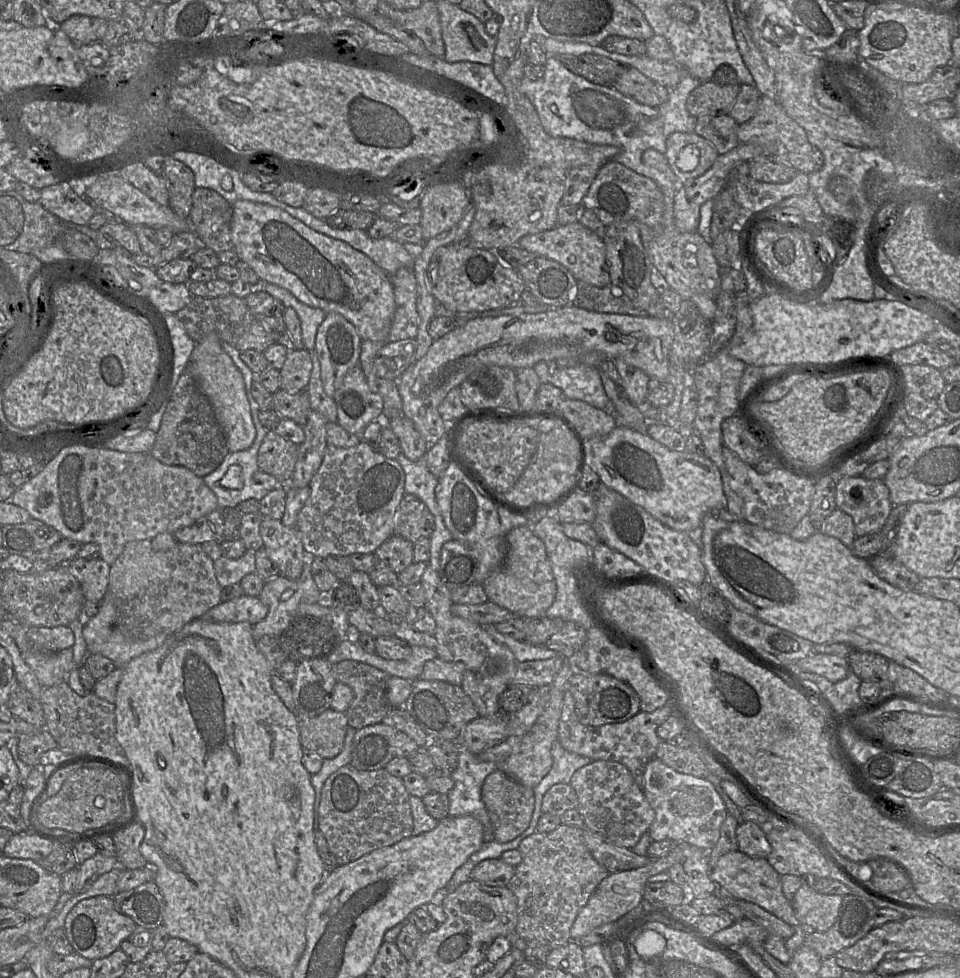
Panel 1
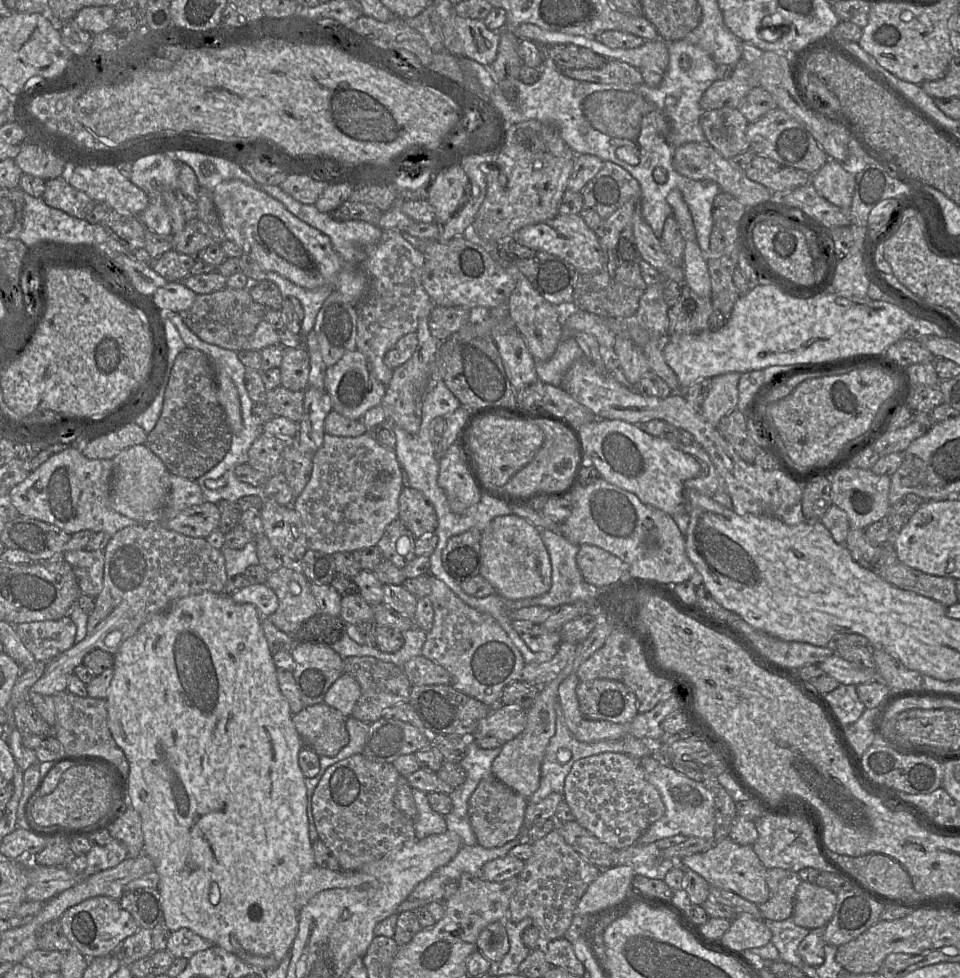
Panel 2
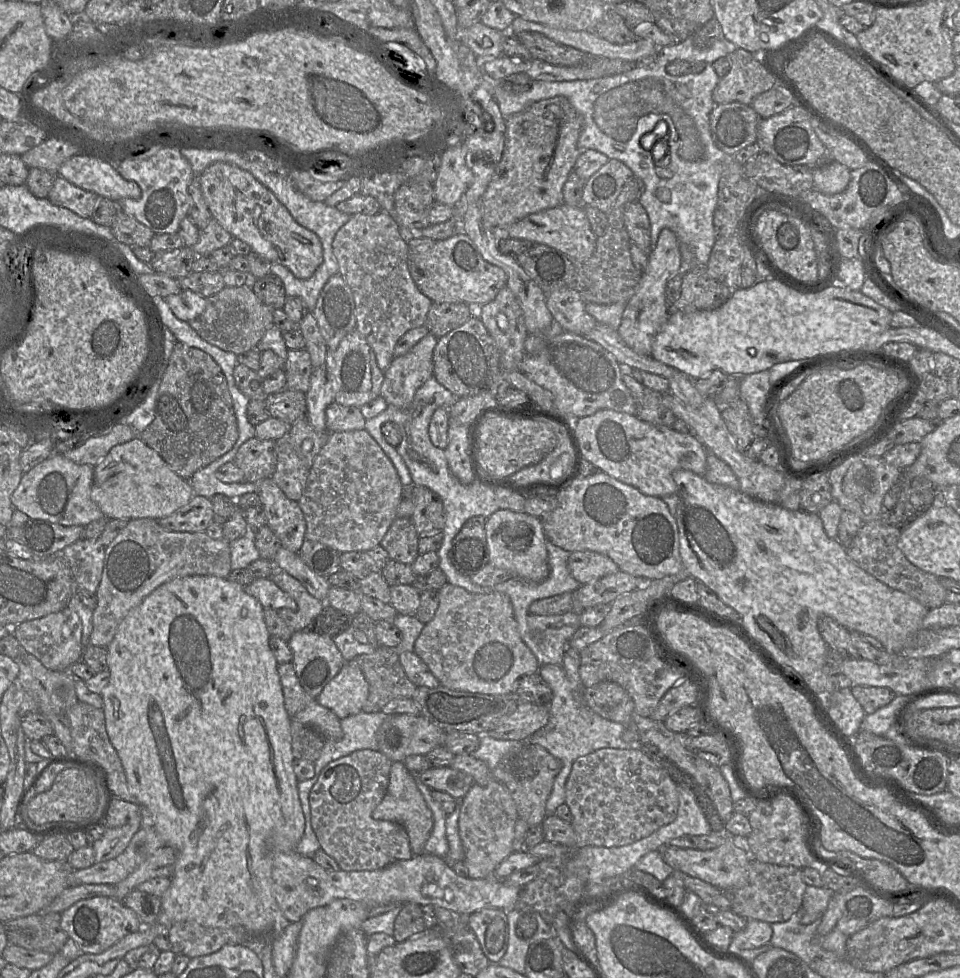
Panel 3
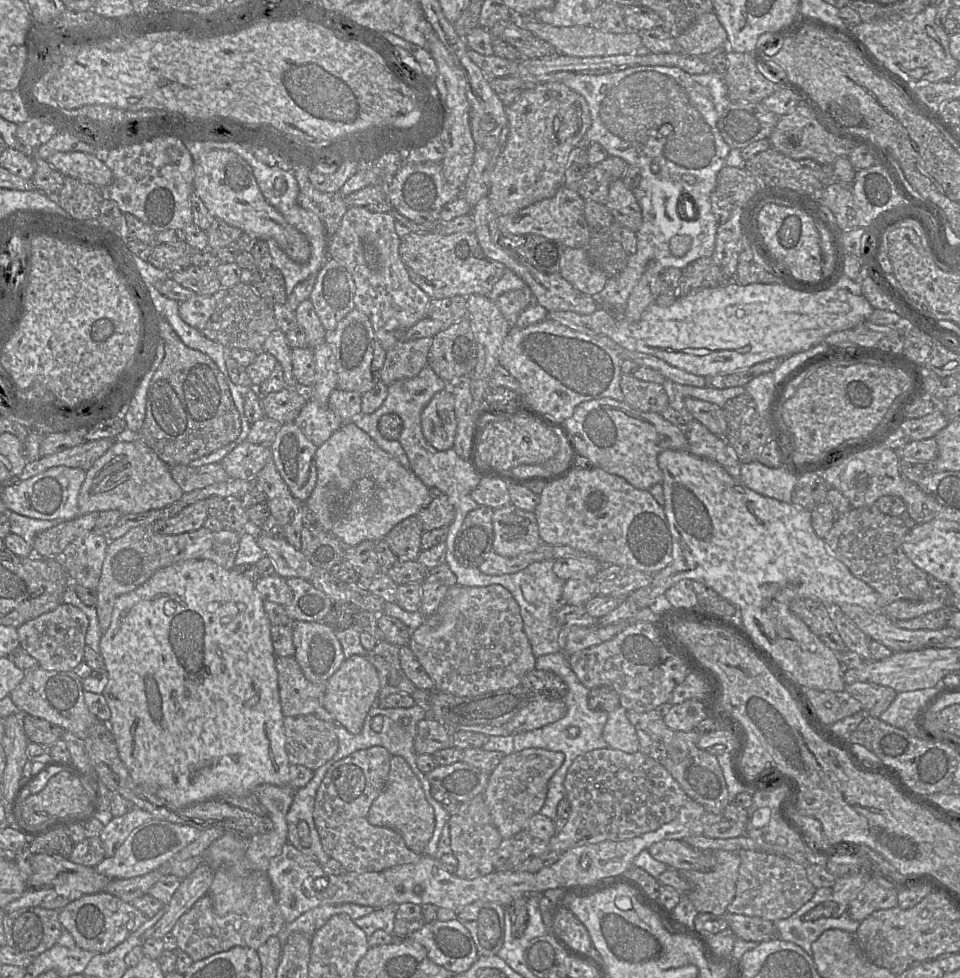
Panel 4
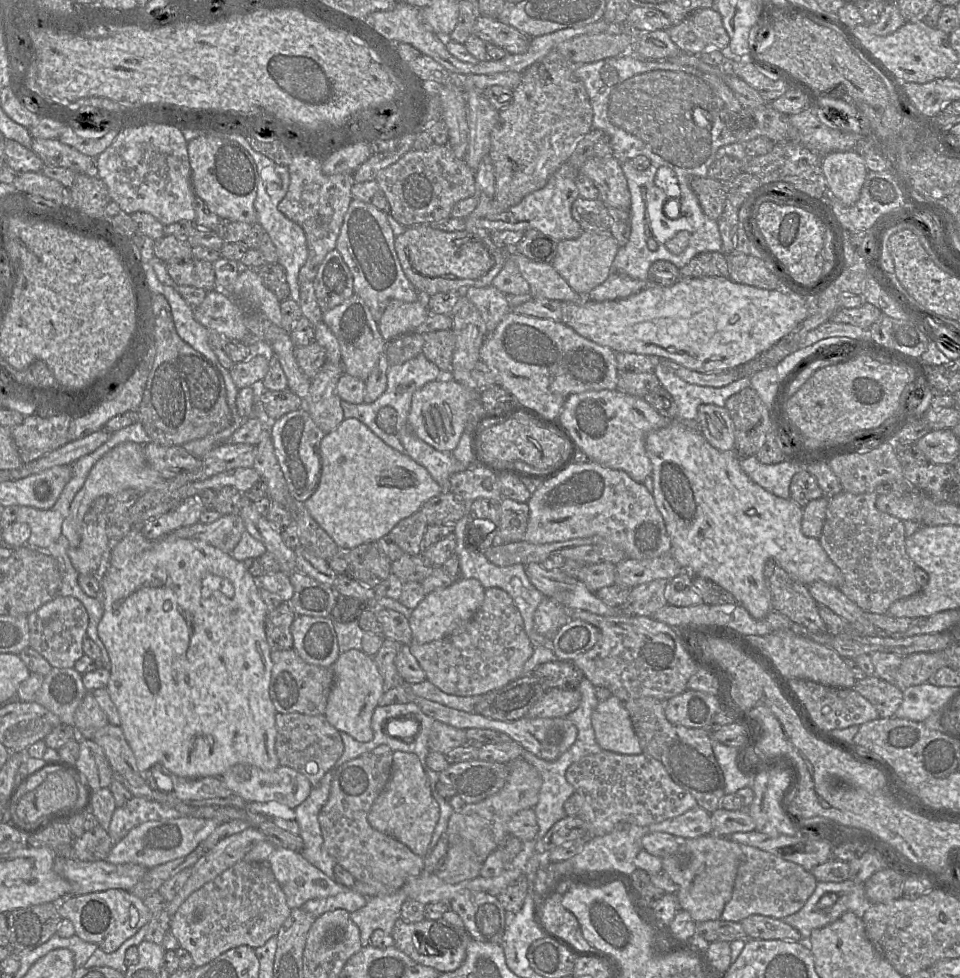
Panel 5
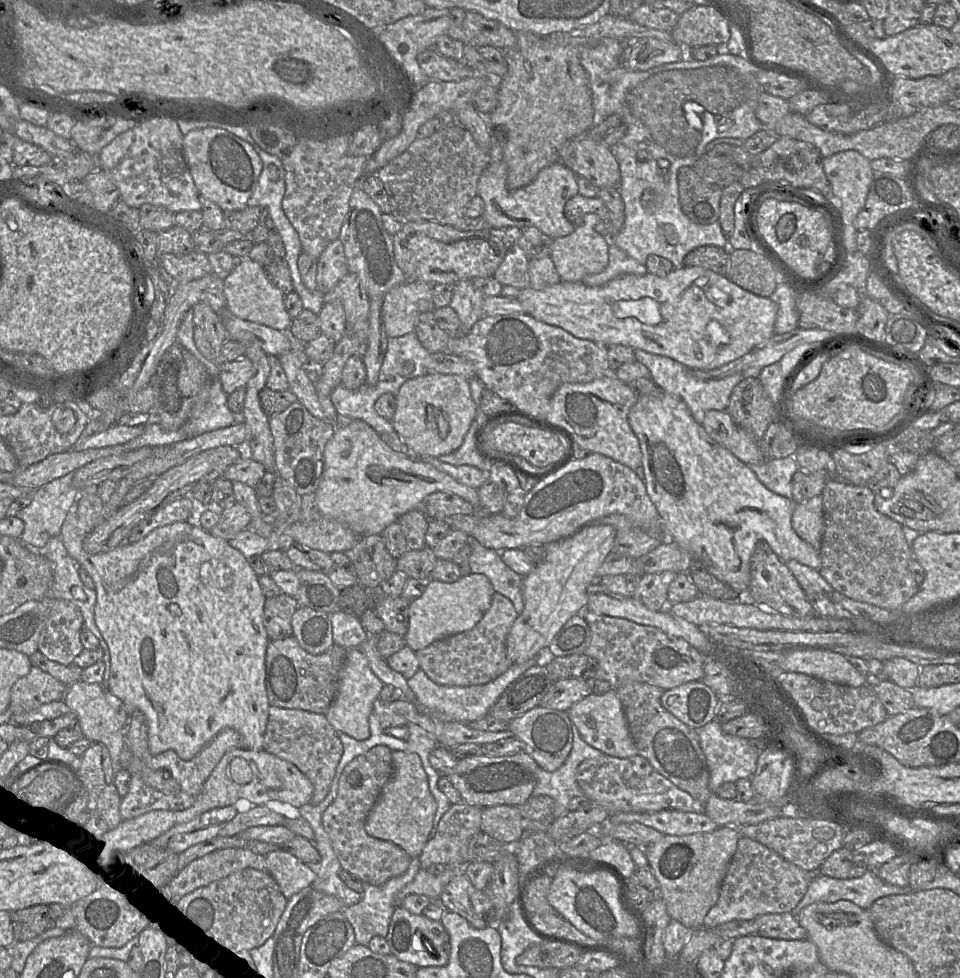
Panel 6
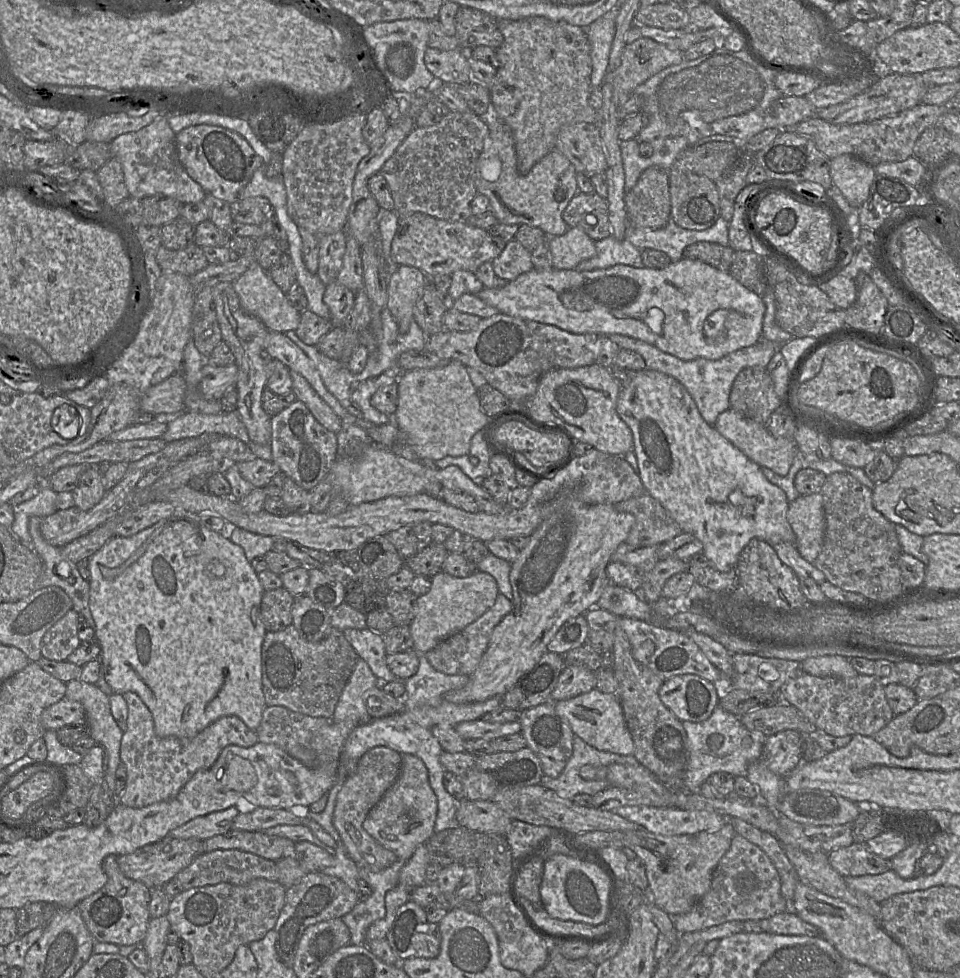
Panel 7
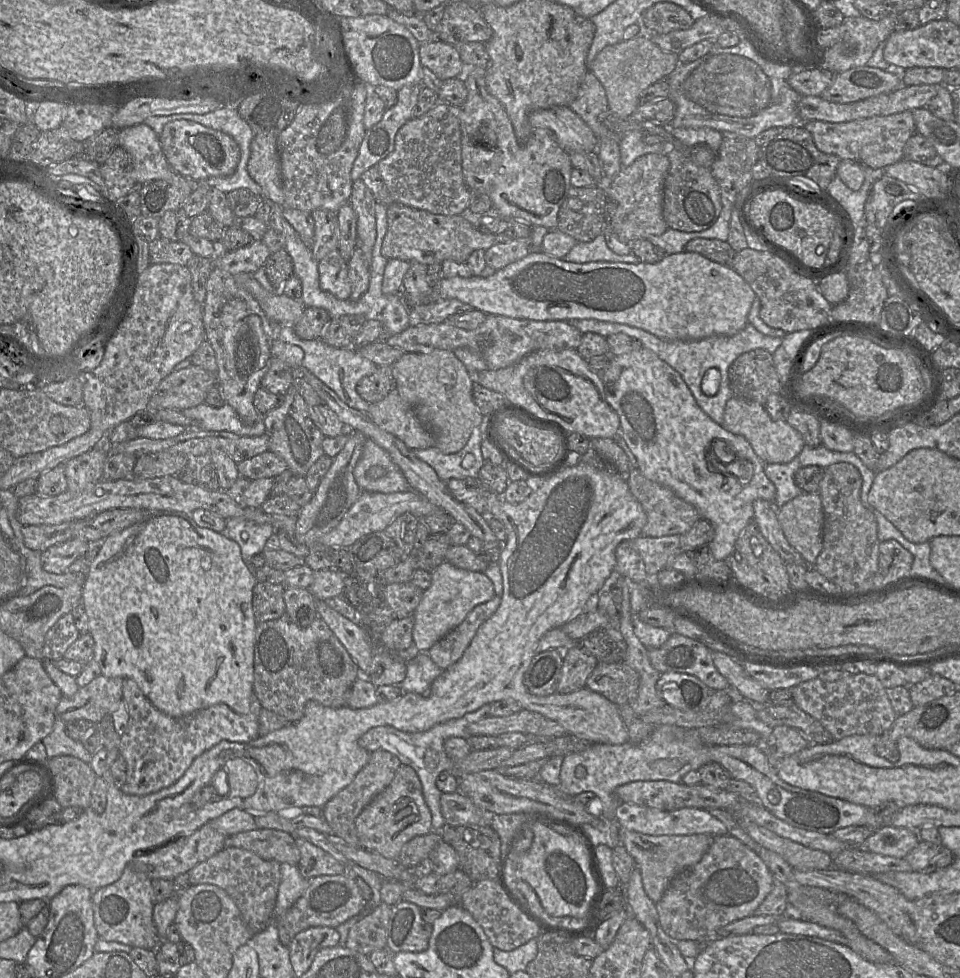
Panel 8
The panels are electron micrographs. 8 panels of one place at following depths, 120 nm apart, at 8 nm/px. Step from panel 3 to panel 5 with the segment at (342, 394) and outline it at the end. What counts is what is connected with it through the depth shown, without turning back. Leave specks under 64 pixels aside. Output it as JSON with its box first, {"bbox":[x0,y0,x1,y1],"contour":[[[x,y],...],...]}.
{"bbox":[322,294,387,381],"contour":[[[353,294],[340,305],[323,312],[322,321],[339,342],[343,371],[366,381],[387,346],[368,306],[358,295]]]}

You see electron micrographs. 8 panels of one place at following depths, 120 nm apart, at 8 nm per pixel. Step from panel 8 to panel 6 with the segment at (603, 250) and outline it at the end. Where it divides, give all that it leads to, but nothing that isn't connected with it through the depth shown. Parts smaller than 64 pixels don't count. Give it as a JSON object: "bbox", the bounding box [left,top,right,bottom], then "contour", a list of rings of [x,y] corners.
{"bbox":[582,241,648,287],"contour":[[[610,241],[609,261],[604,271],[587,275],[582,282],[590,287],[603,286],[609,281],[626,274],[644,275],[648,273],[646,265],[631,258],[626,252]]]}

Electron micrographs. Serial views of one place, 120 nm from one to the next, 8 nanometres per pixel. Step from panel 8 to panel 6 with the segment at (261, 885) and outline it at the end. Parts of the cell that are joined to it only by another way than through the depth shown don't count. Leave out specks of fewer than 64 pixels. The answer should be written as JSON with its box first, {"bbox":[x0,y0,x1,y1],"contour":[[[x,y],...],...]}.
{"bbox":[167,848,267,897],"contour":[[[243,848],[215,850],[190,862],[176,872],[167,884],[172,893],[180,897],[245,868],[267,871],[266,856]]]}

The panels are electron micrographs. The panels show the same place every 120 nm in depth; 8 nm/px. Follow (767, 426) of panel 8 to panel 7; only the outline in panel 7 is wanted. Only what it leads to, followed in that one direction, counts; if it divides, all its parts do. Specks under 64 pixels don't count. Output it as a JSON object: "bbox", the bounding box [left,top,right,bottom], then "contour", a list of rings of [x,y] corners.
{"bbox":[714,407,797,476],"contour":[[[730,407],[718,415],[714,427],[759,466],[767,467],[780,476],[785,476],[788,473],[797,453],[794,437],[775,437],[768,431],[766,424],[760,424]]]}

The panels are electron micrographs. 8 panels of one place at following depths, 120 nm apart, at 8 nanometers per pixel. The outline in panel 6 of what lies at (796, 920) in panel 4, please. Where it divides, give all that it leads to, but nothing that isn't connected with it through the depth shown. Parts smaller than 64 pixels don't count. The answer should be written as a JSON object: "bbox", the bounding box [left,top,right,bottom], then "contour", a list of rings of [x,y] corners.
{"bbox":[790,871,917,918],"contour":[[[867,871],[864,875],[851,879],[837,879],[814,873],[804,898],[790,913],[798,918],[801,910],[812,903],[840,900],[848,900],[863,909],[870,909],[882,897],[911,892],[917,891],[909,886],[900,887],[887,883],[876,871]]]}

